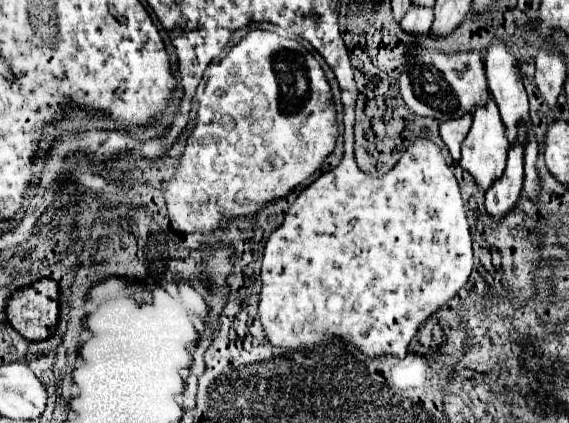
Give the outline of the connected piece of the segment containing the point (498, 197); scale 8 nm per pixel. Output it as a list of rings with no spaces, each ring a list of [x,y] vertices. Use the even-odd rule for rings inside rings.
[[[519,126],[519,142],[509,148],[507,156],[507,168],[503,172],[503,178],[491,186],[485,194],[485,210],[491,218],[501,220],[505,218],[517,204],[521,196],[523,186],[523,148],[521,142],[525,138],[525,126]]]

